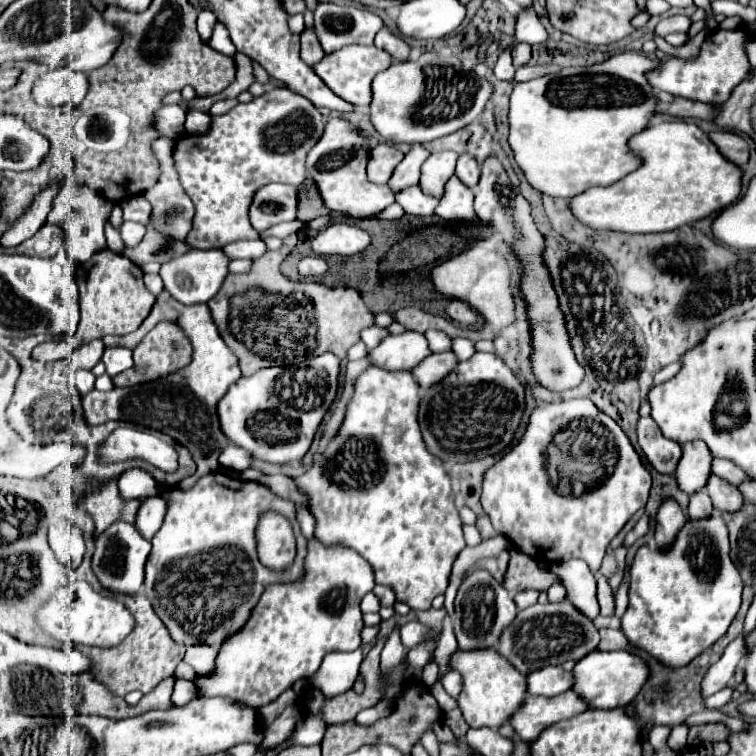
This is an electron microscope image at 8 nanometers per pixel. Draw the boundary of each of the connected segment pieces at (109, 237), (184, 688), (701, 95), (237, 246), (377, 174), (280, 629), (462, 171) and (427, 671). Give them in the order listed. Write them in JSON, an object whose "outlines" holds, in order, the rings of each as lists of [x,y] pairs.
{"outlines":[[[[106,220],[105,224],[105,237],[107,242],[107,248],[109,250],[120,253],[124,249],[124,243],[120,236],[120,231],[113,228],[109,220]]],[[[176,678],[176,682],[174,682],[174,694],[172,694],[174,706],[184,706],[192,698],[196,698],[196,688],[192,686],[192,682]]],[[[744,28],[736,30],[714,30],[708,34],[708,38],[702,44],[700,56],[696,60],[664,60],[660,68],[650,70],[646,74],[646,80],[656,88],[670,92],[674,96],[684,96],[698,102],[724,102],[728,100],[734,86],[738,86],[744,76],[750,72],[750,62],[744,50],[744,40],[748,38]]],[[[238,240],[238,242],[232,242],[224,248],[220,248],[230,260],[238,260],[238,258],[246,258],[246,260],[254,260],[254,258],[260,258],[264,252],[266,252],[266,244],[262,240]]],[[[378,144],[370,154],[370,162],[368,162],[368,170],[366,170],[368,180],[374,184],[386,184],[402,158],[404,158],[404,154],[400,150],[396,150],[394,146]]],[[[310,538],[306,564],[304,564],[304,578],[294,580],[290,584],[270,584],[264,590],[246,626],[242,626],[242,630],[234,632],[226,642],[222,642],[216,656],[214,672],[210,676],[194,678],[198,694],[204,698],[214,698],[214,696],[234,698],[238,702],[256,708],[274,702],[296,680],[310,678],[320,668],[324,654],[360,648],[362,642],[360,630],[364,624],[362,624],[358,602],[374,586],[376,584],[374,584],[372,568],[356,550],[350,550],[344,544],[326,546],[318,538]]],[[[462,154],[458,158],[458,164],[456,164],[456,176],[460,178],[462,184],[466,184],[468,188],[474,188],[478,184],[478,180],[480,180],[480,166],[478,166],[478,162],[472,156]]],[[[432,660],[430,664],[426,664],[426,666],[424,666],[422,682],[424,682],[426,686],[432,686],[432,682],[436,682],[436,678],[438,678],[438,672],[440,672],[440,666],[438,666],[438,662],[436,662],[436,660]]]]}

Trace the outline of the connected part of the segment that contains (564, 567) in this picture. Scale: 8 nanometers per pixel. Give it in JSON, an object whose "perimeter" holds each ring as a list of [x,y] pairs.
{"perimeter":[[[566,560],[550,564],[550,570],[562,580],[568,590],[568,600],[582,610],[588,618],[598,616],[598,602],[596,602],[596,578],[592,570],[582,560]]]}

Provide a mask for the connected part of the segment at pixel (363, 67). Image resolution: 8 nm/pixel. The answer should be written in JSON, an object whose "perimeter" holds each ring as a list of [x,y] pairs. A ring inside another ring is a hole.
{"perimeter":[[[346,46],[334,54],[326,54],[316,66],[314,72],[324,80],[324,84],[338,94],[340,98],[344,98],[346,102],[366,108],[372,100],[372,92],[370,92],[370,84],[374,80],[374,76],[382,70],[386,70],[392,64],[390,54],[386,54],[384,50],[378,50],[376,46]]]}

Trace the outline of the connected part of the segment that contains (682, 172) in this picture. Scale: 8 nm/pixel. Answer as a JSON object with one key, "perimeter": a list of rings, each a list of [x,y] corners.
{"perimeter":[[[660,122],[650,124],[646,130],[630,138],[630,152],[642,160],[638,170],[624,176],[608,188],[590,188],[570,198],[570,212],[588,228],[594,230],[616,230],[630,234],[668,232],[684,224],[692,224],[710,216],[716,210],[730,206],[740,194],[740,168],[728,162],[712,144],[712,140],[696,126],[688,122]]]}

